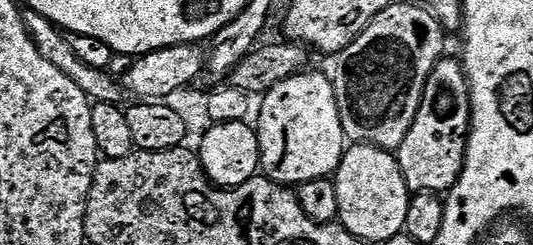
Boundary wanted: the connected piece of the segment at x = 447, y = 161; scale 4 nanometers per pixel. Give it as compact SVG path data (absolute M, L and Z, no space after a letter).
M439 60L434 73L428 78L426 89L422 95L422 105L414 119L414 125L408 130L404 142L396 150L398 165L402 168L402 176L406 180L411 193L429 192L431 194L446 194L457 185L463 174L466 162L466 149L472 135L472 103L470 79L466 76L463 61Z

